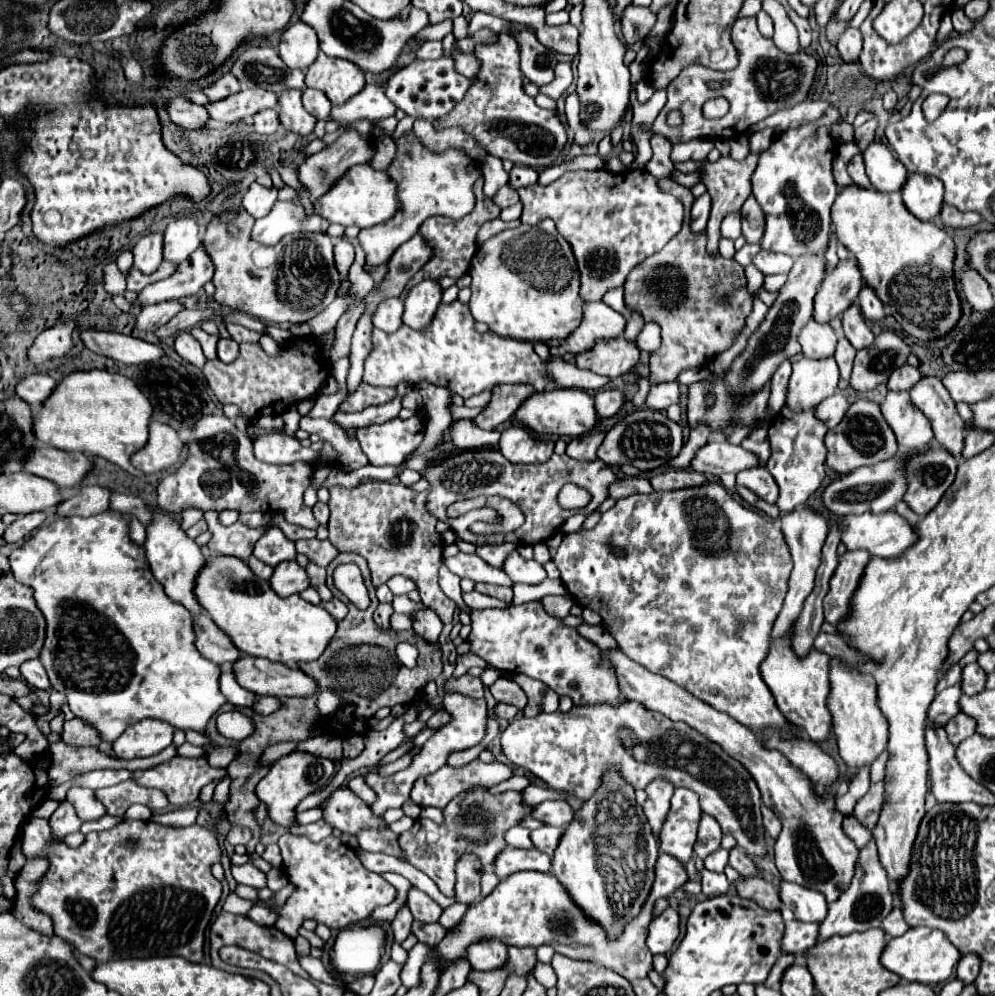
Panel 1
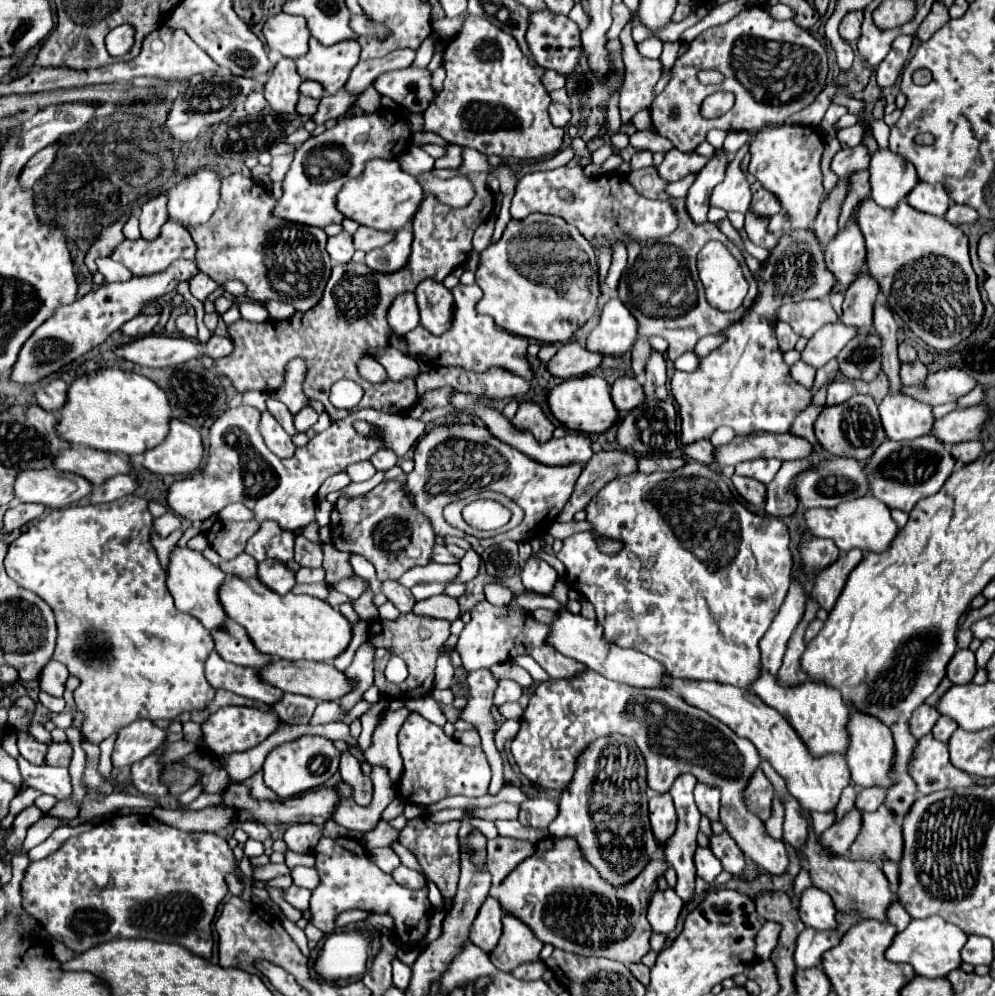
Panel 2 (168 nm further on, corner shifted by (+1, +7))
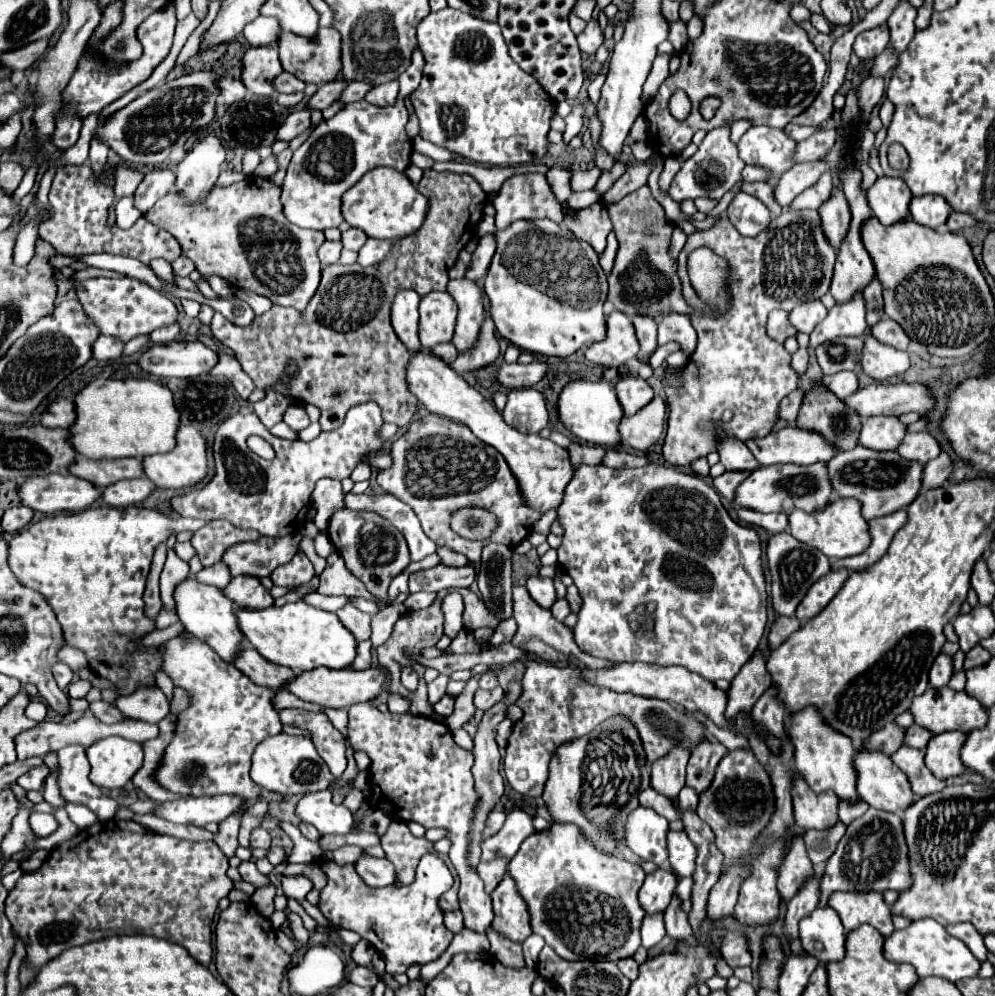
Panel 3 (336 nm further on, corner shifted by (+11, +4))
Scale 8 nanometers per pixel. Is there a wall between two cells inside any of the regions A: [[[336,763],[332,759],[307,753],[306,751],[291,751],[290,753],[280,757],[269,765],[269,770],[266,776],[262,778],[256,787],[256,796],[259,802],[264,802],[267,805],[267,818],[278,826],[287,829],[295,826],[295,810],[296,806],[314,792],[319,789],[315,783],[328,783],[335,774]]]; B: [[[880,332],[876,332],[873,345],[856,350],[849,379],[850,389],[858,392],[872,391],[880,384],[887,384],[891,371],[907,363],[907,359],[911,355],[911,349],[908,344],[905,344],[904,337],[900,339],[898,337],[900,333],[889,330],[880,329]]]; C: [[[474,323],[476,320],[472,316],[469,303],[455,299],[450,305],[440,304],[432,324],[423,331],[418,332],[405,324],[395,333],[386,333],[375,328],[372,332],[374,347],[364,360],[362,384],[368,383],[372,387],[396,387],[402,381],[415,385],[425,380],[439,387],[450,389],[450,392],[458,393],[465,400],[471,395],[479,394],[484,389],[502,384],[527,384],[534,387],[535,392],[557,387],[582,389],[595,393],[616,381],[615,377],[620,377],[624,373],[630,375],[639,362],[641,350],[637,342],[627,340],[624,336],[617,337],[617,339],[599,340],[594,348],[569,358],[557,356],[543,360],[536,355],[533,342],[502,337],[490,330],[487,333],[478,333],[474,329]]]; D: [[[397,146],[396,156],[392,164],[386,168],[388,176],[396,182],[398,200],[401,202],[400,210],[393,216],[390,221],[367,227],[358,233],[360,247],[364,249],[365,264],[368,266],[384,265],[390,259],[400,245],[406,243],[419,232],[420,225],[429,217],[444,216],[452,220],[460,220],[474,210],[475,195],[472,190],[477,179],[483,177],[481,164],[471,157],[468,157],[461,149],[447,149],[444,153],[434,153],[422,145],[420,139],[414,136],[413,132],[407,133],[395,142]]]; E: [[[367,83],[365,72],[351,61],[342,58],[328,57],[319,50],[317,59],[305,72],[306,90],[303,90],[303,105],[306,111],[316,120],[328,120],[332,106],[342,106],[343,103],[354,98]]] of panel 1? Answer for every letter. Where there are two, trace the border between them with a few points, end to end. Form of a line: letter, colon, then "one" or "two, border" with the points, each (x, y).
A: one
B: one
C: two, border (569, 358), (576, 366), (606, 376), (612, 381)
D: one
E: two, border (307, 88), (311, 87), (320, 90), (332, 105)

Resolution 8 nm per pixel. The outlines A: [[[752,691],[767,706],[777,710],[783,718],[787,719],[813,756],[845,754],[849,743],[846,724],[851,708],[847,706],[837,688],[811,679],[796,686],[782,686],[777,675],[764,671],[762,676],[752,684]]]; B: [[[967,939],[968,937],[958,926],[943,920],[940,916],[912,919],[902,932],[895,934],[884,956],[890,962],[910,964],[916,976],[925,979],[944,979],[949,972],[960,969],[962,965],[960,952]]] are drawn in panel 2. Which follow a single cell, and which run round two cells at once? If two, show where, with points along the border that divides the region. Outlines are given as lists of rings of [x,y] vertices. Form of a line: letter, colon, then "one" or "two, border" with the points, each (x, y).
A: one
B: one

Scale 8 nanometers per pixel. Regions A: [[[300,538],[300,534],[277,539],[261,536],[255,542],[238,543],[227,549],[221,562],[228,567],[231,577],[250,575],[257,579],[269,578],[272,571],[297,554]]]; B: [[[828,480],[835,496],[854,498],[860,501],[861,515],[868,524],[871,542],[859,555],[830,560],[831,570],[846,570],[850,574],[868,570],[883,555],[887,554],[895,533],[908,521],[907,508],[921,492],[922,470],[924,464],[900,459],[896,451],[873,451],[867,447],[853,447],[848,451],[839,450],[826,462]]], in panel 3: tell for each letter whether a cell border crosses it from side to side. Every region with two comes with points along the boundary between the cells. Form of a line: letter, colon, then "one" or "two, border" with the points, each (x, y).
A: one
B: two, border (906, 508), (899, 508), (889, 514), (870, 518), (866, 521)

